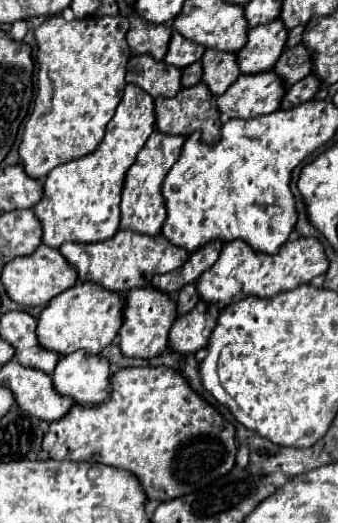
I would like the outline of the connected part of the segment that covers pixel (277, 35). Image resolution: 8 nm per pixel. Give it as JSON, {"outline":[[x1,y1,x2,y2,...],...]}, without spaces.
{"outline":[[279,17,267,25,257,25,249,31,247,45,237,53,241,73,263,73,273,69,287,41,287,27]]}

